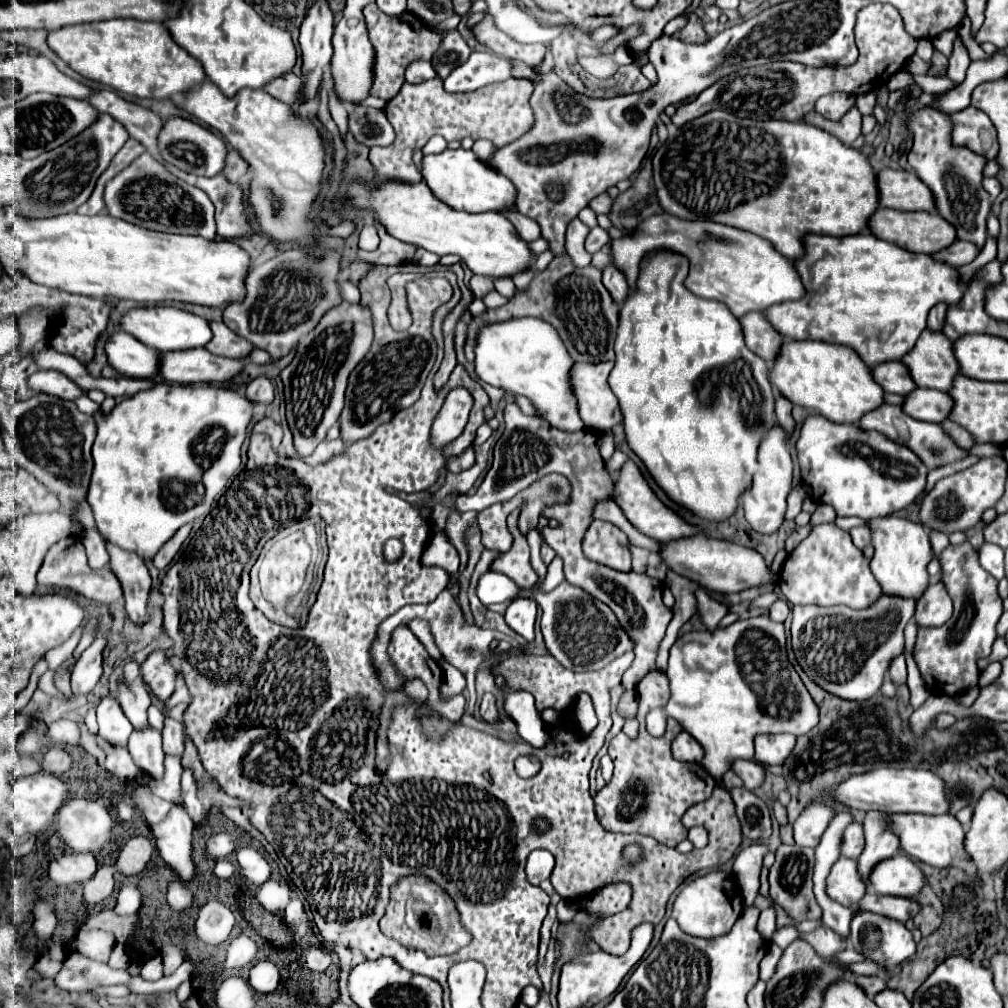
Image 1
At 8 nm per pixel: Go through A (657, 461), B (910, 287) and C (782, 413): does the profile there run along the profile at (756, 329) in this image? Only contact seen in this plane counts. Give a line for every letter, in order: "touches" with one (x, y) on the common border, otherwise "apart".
A: touches (750, 348)
B: touches (774, 327)
C: apart

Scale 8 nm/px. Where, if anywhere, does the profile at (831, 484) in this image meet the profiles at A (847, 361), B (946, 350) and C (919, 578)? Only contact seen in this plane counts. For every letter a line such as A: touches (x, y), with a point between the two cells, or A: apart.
A: touches (832, 420)
B: apart
C: touches (881, 516)

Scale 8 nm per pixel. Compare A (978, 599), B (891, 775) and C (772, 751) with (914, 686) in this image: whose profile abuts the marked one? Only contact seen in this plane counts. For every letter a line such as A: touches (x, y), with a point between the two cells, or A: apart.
A: touches (920, 674)
B: apart
C: apart

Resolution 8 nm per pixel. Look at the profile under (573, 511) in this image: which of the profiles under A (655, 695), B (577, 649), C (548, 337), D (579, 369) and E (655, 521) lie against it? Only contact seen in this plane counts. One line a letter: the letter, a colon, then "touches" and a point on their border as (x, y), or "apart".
A: touches (645, 676)
B: touches (607, 606)
C: touches (557, 428)
D: touches (593, 430)
E: touches (613, 487)

